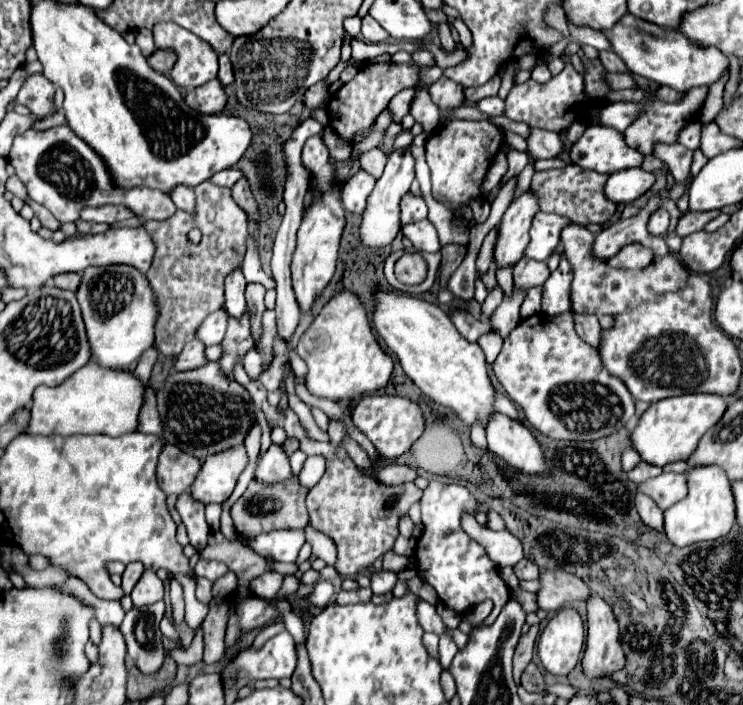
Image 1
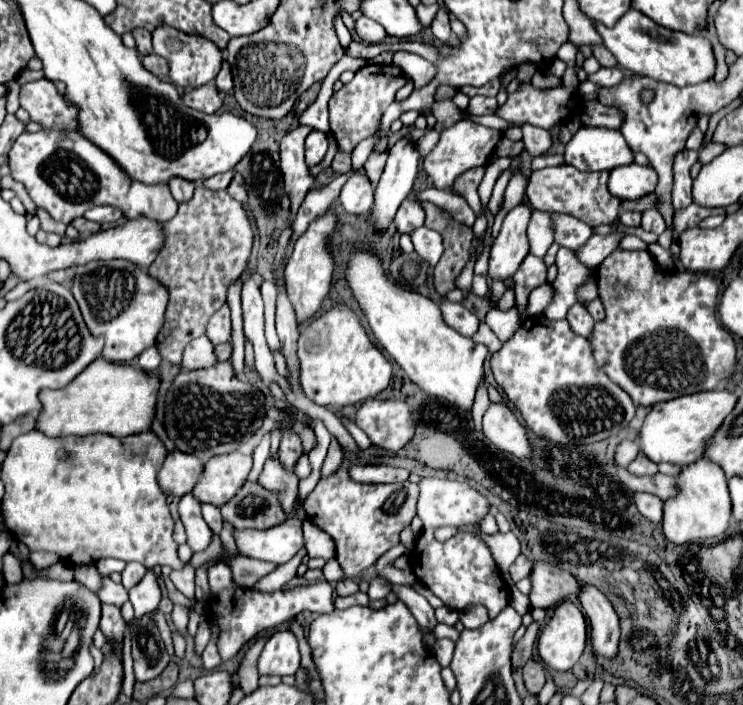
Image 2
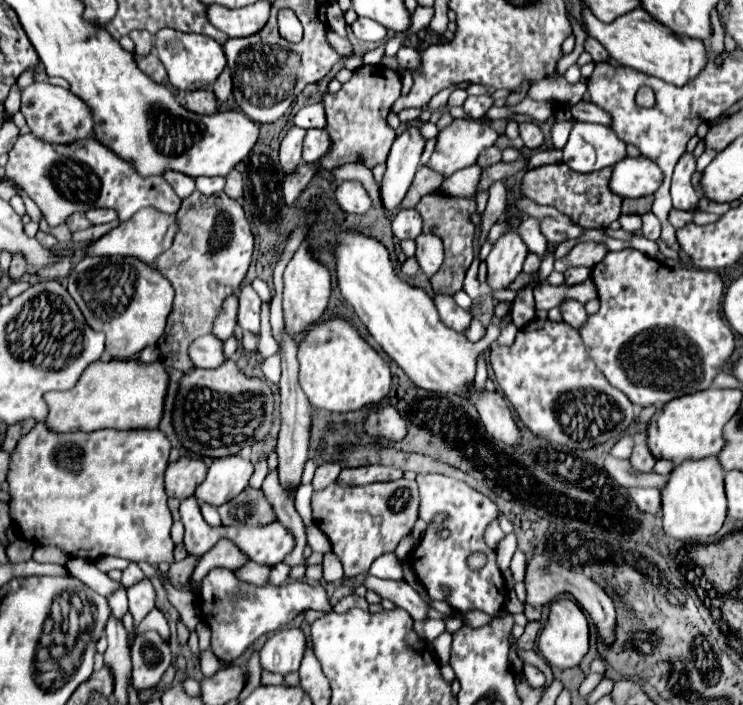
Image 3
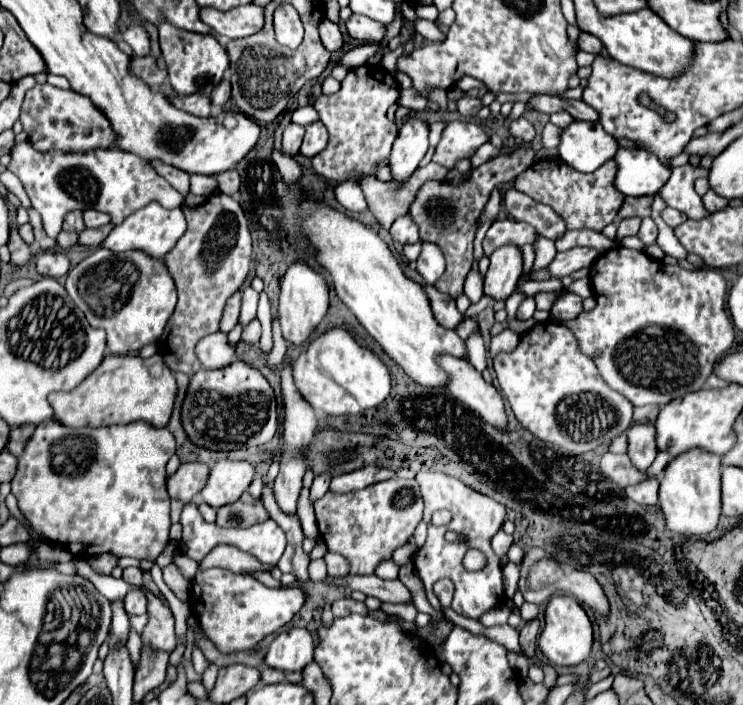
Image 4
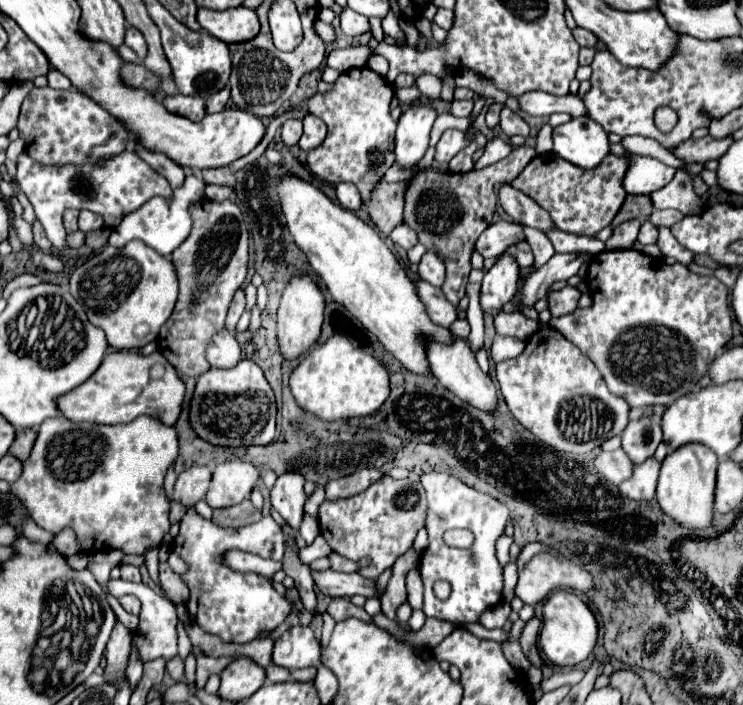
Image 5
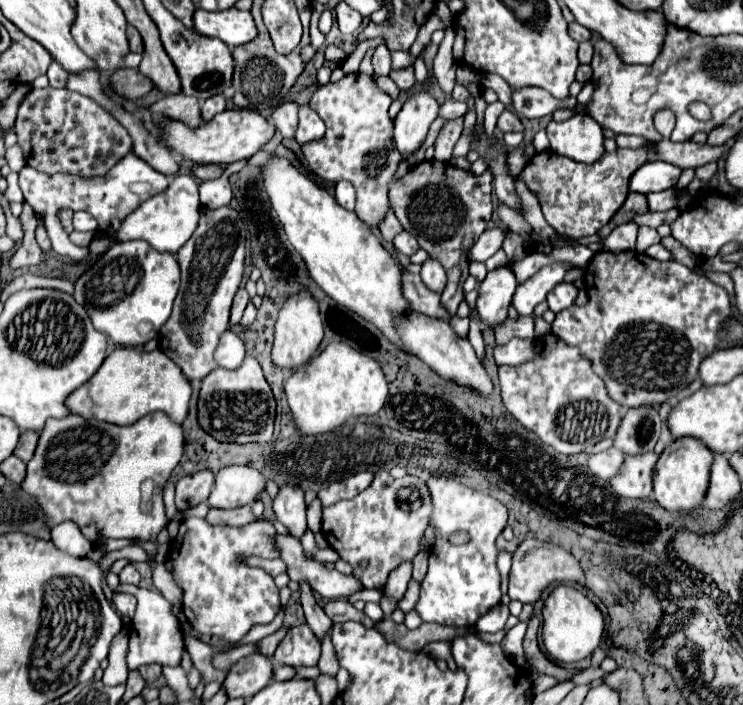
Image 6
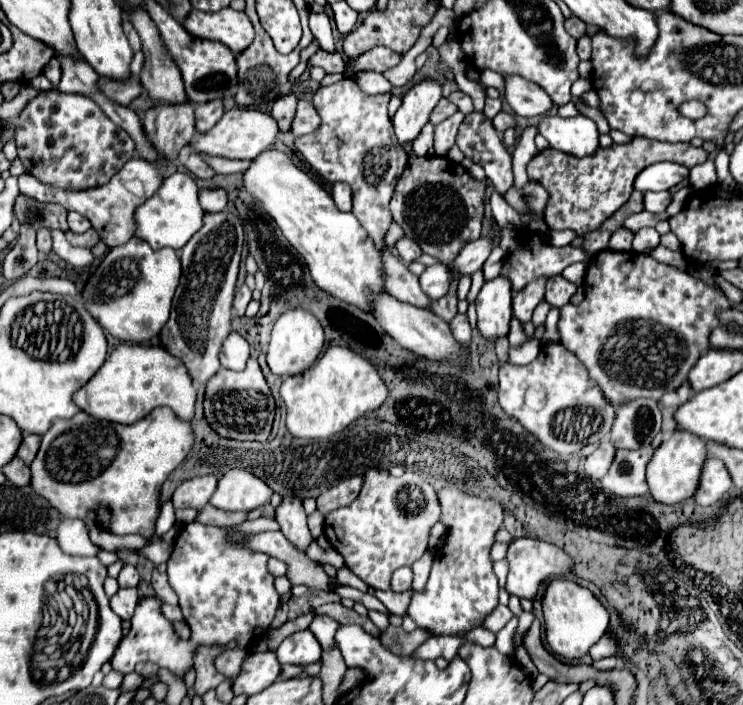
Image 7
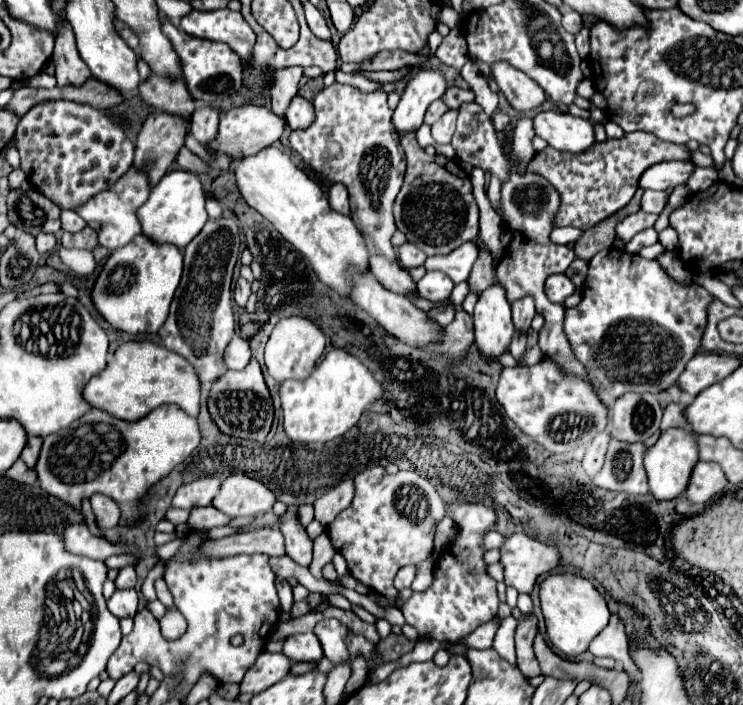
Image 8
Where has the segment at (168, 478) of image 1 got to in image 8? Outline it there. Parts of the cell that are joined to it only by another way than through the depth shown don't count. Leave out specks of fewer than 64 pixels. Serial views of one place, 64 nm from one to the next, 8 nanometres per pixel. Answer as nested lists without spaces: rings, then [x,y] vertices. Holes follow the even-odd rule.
[[[204,476],[200,480],[180,486],[172,498],[172,506],[188,508],[188,510],[198,506],[210,506],[218,490],[220,490],[220,480],[216,476]]]

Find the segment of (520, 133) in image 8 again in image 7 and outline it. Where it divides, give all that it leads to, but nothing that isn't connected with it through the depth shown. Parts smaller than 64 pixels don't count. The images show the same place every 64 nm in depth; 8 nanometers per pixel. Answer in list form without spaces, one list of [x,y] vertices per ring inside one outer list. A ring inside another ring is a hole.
[[[532,126],[526,127],[526,130],[520,134],[518,144],[512,150],[512,162],[514,162],[514,186],[522,188],[528,182],[526,176],[526,164],[536,156],[538,148],[534,142],[538,131]]]

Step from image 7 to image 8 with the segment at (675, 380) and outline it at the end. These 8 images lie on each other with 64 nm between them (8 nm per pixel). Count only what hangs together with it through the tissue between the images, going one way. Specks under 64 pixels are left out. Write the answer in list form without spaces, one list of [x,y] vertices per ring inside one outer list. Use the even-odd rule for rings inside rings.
[[[620,248],[602,250],[588,262],[588,276],[582,290],[582,302],[566,308],[564,334],[576,360],[584,364],[590,382],[614,400],[628,392],[660,394],[676,384],[692,354],[700,350],[700,340],[708,326],[708,304],[712,304],[714,296],[700,284],[676,282],[656,260],[646,260],[640,254],[632,256]]]

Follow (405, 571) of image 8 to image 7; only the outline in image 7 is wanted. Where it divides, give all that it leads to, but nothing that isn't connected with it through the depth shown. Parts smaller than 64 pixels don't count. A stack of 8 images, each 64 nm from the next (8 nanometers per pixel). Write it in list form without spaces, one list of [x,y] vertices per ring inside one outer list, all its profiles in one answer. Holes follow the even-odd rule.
[[[404,566],[404,568],[398,568],[394,574],[392,574],[392,582],[390,582],[390,588],[394,592],[404,592],[408,590],[412,584],[412,568],[410,566]]]

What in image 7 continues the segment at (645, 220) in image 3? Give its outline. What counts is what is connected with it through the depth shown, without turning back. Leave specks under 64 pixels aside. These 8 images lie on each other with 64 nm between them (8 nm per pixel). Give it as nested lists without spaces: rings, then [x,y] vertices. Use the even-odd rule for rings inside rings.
[[[642,228],[640,232],[636,232],[634,236],[634,244],[632,244],[632,250],[636,252],[644,252],[648,248],[654,248],[660,244],[660,234],[654,230],[654,228]]]

